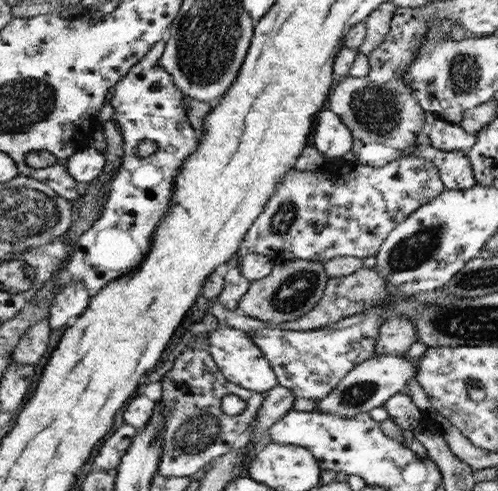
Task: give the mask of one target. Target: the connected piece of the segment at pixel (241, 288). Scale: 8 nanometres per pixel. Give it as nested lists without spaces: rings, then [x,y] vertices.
[[[241,247],[235,256],[232,256],[224,268],[224,286],[217,299],[225,304],[229,310],[238,310],[241,296],[248,290],[250,281],[242,274],[240,257],[243,257],[248,249]]]

